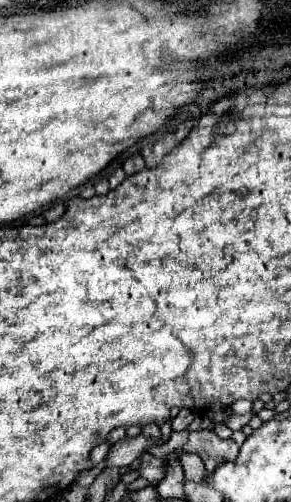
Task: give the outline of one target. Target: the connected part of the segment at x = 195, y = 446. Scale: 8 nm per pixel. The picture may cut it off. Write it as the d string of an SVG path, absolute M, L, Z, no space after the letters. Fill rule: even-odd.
M199 430L199 432L189 432L189 440L183 448L167 454L167 460L175 456L175 460L181 458L181 454L199 454L201 460L205 462L205 468L209 474L223 462L235 460L239 454L239 446L233 440L221 440L213 430Z

